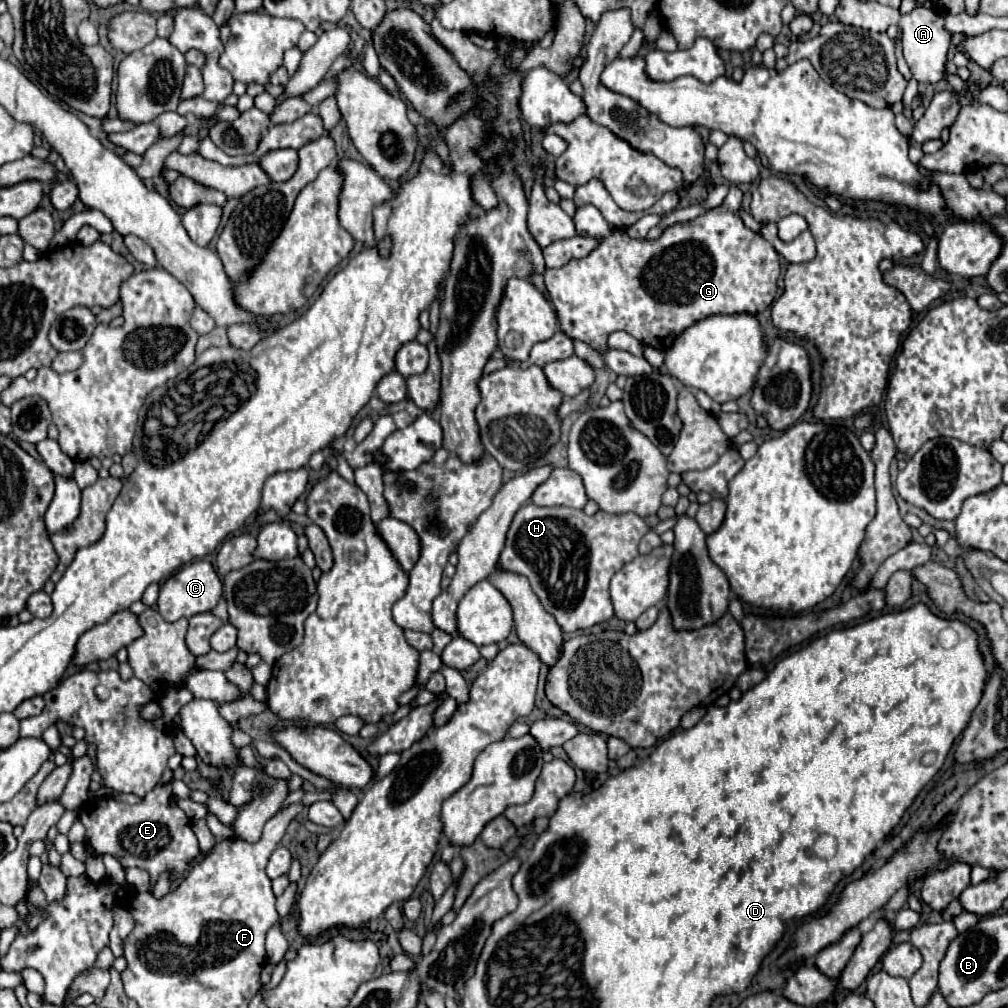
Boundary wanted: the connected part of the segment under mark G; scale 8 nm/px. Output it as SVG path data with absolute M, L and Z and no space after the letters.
M737 185L729 187L725 201L695 217L693 221L667 227L659 239L635 239L625 231L613 231L613 235L599 241L599 245L581 259L571 259L559 269L545 269L545 285L551 295L561 331L569 337L581 339L595 351L607 347L607 337L613 331L627 331L643 345L667 349L675 337L699 319L709 315L757 315L765 311L777 293L779 279L779 255L775 247L745 227L737 215L741 209L743 193Z

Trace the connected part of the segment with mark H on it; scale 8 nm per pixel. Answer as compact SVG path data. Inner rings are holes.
M527 503L515 513L511 521L511 527L507 531L507 543L499 557L499 569L527 577L533 593L539 597L545 611L555 617L555 621L565 633L573 633L577 629L587 629L597 623L609 621L615 615L609 597L611 577L621 571L625 563L633 561L639 555L637 545L641 535L645 535L647 531L649 527L645 519L641 521L641 517L633 513L611 515L605 511L597 511L593 517L587 517L583 509L539 507L535 503Z

